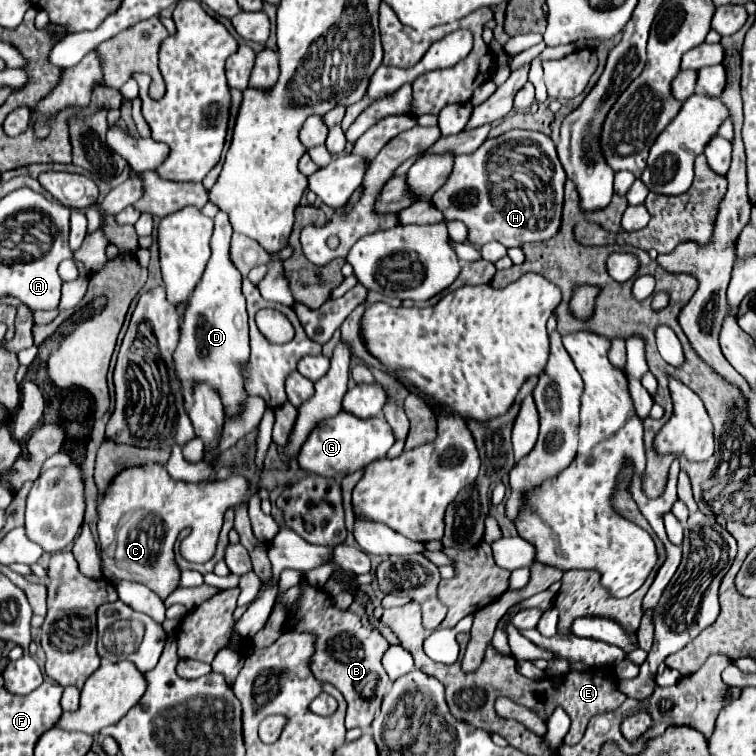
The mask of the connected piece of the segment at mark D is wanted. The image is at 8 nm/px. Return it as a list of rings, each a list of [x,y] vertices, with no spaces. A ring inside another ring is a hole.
[[[218,212],[214,218],[214,232],[210,238],[210,262],[206,266],[206,272],[194,290],[190,304],[184,312],[184,324],[180,332],[180,344],[174,352],[176,370],[180,374],[182,386],[184,386],[184,398],[192,402],[192,382],[208,382],[212,384],[218,394],[222,396],[226,414],[238,414],[240,404],[246,398],[244,380],[240,374],[240,366],[248,354],[248,314],[246,314],[246,300],[242,296],[240,284],[242,274],[232,266],[228,258],[228,244],[230,244],[232,228],[226,212]]]

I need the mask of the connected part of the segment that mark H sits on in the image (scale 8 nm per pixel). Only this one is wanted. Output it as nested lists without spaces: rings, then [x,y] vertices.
[[[510,130],[496,138],[486,138],[484,144],[472,152],[454,158],[454,170],[446,184],[432,196],[432,204],[448,218],[460,220],[468,228],[468,242],[482,246],[486,242],[500,242],[506,248],[522,246],[526,242],[548,240],[560,228],[562,200],[564,200],[564,168],[556,156],[554,142],[540,132]]]

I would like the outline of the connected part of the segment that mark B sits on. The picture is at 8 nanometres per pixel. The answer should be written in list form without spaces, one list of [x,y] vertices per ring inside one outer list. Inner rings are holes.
[[[302,576],[300,580],[302,600],[298,600],[298,624],[292,624],[294,632],[308,632],[314,640],[314,654],[310,660],[310,670],[314,678],[322,684],[332,684],[346,698],[346,728],[368,728],[374,720],[374,714],[380,708],[388,676],[380,664],[388,640],[382,634],[372,632],[354,612],[340,612],[330,602],[330,596],[316,588]]]

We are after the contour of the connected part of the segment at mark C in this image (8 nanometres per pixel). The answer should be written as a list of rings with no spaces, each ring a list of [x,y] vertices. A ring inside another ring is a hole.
[[[146,464],[142,468],[124,468],[114,476],[114,484],[106,488],[98,498],[98,536],[100,536],[100,556],[102,556],[102,572],[108,580],[132,580],[142,582],[150,590],[154,590],[162,600],[176,590],[180,570],[174,564],[174,542],[180,530],[190,528],[200,530],[202,544],[217,545],[218,534],[222,528],[222,514],[226,508],[235,508],[242,502],[248,503],[256,487],[242,475],[234,474],[222,481],[214,481],[206,486],[178,482],[170,478],[162,464]]]

